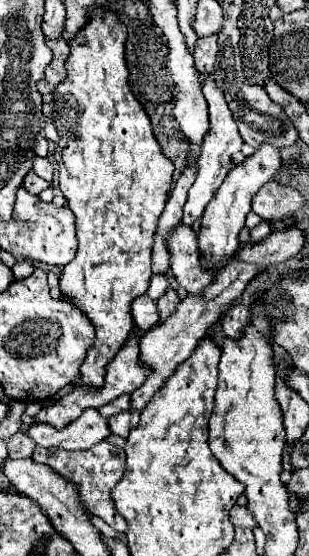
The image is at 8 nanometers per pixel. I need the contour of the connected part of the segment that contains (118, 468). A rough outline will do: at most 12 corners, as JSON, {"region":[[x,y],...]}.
{"region":[[107,440],[83,452],[37,446],[33,460],[77,482],[93,516],[119,534],[111,490],[125,452]]}

